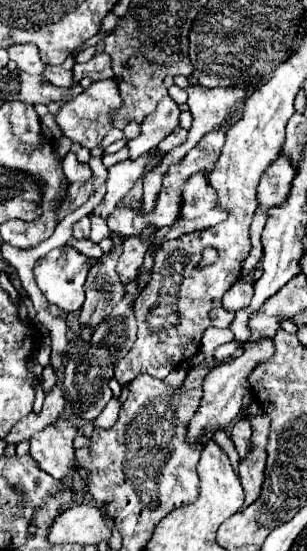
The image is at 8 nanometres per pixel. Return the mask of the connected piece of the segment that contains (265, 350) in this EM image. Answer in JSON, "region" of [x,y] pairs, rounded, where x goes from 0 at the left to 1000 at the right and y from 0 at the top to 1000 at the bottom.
{"region":[[[847,613],[834,621],[808,621],[795,628],[788,646],[730,657],[730,664],[697,668],[691,675],[678,675],[678,686],[664,690],[664,733],[651,733],[651,744],[638,748],[638,755],[625,759],[625,777],[619,777],[619,795],[638,799],[651,791],[658,780],[671,780],[664,799],[691,795],[704,777],[736,777],[762,759],[775,759],[782,744],[788,744],[788,722],[801,711],[814,711],[814,679],[827,675],[827,668],[866,653],[879,653],[899,642],[893,635],[893,617],[886,613]]]}

